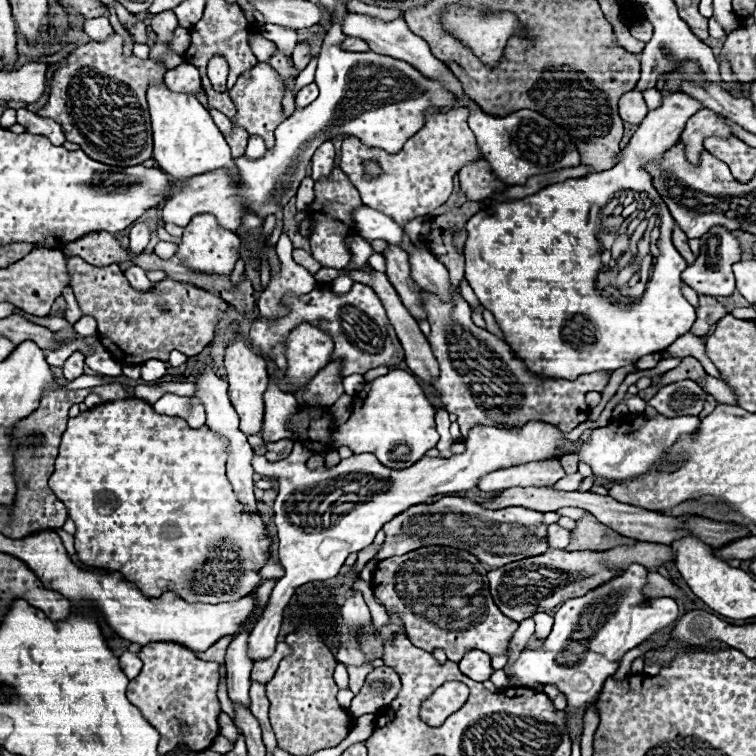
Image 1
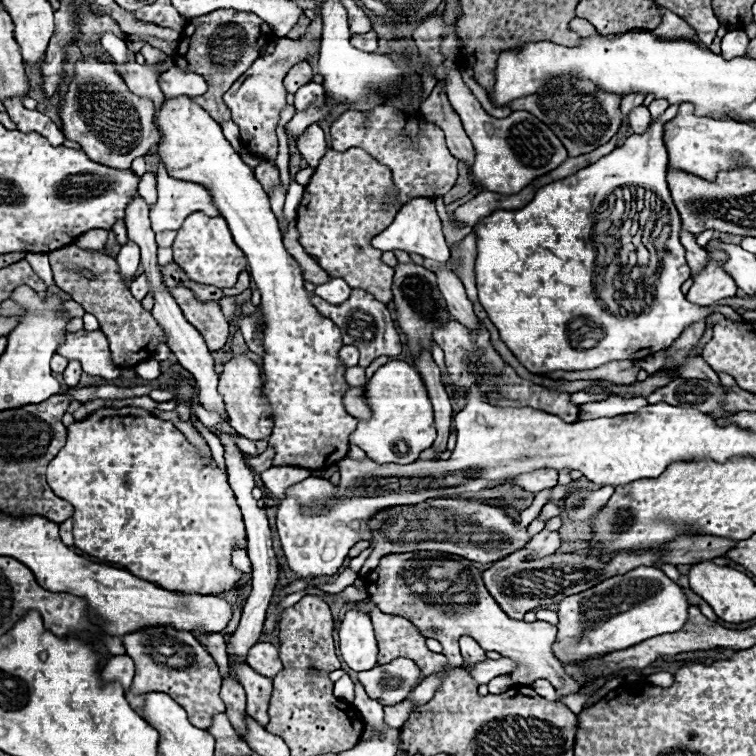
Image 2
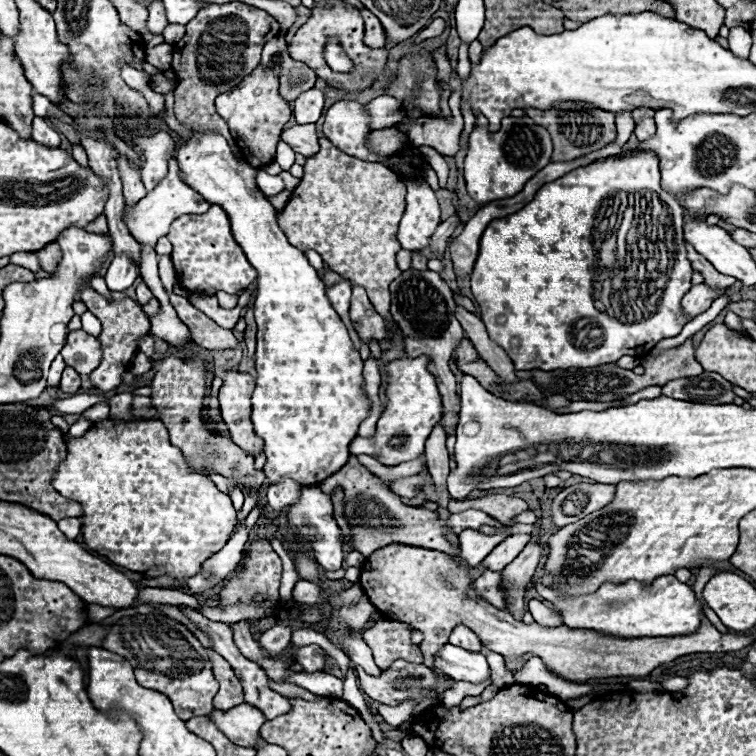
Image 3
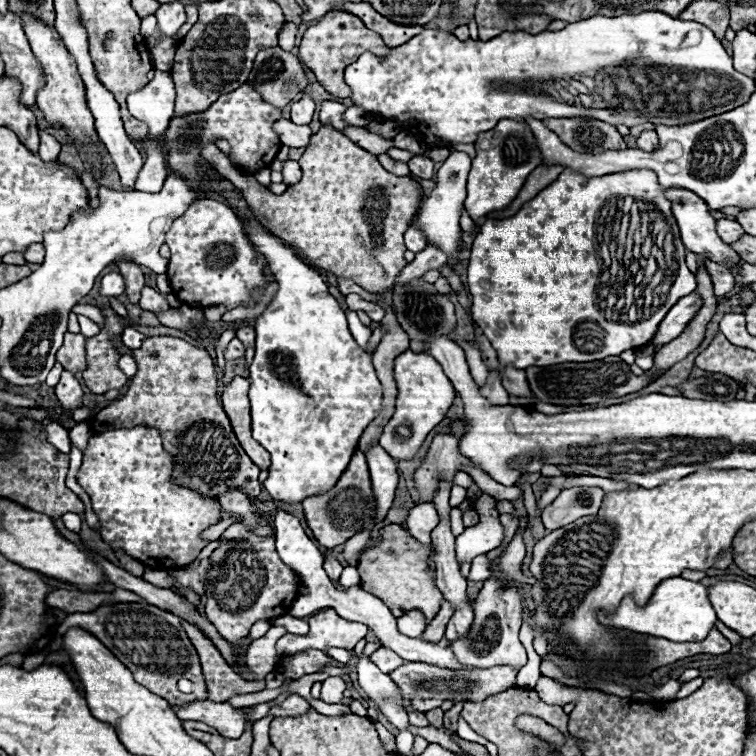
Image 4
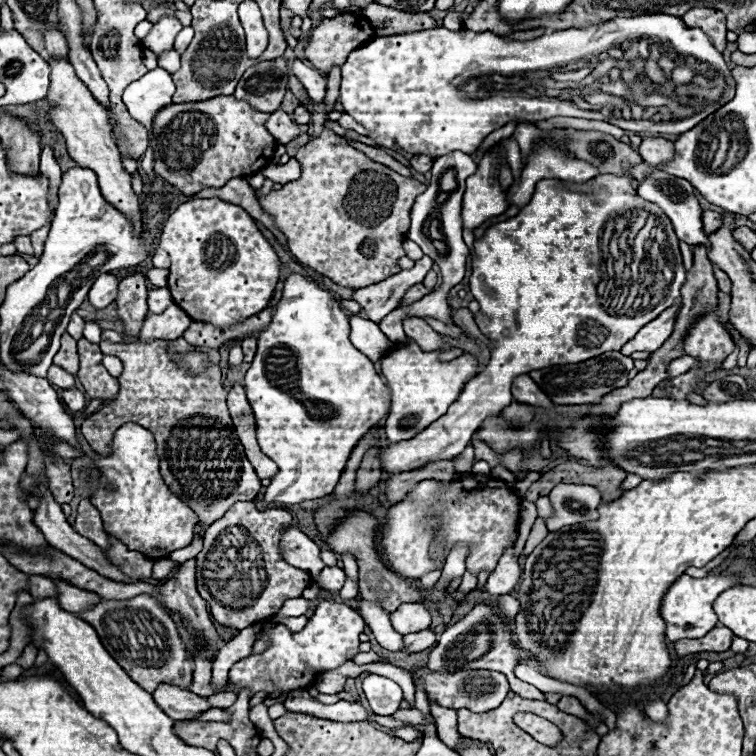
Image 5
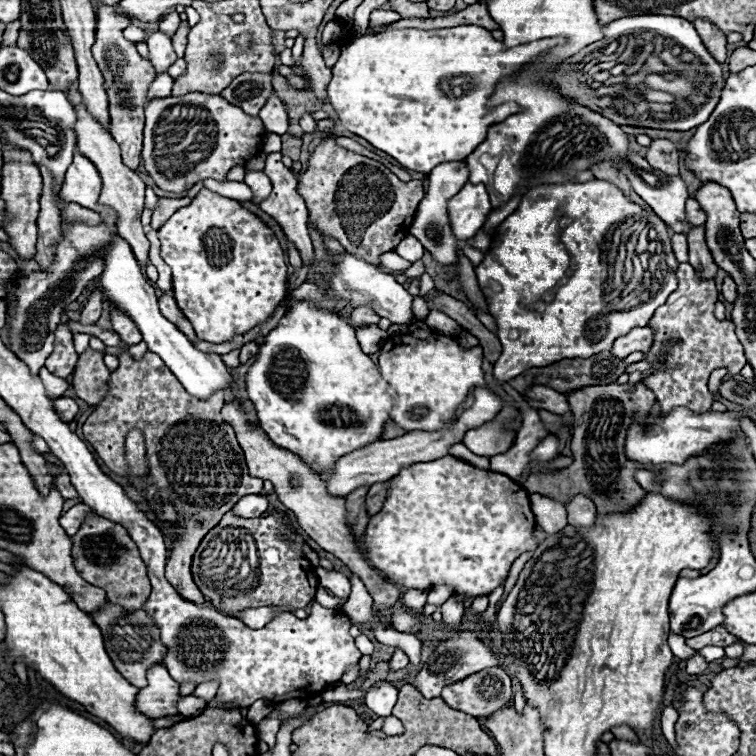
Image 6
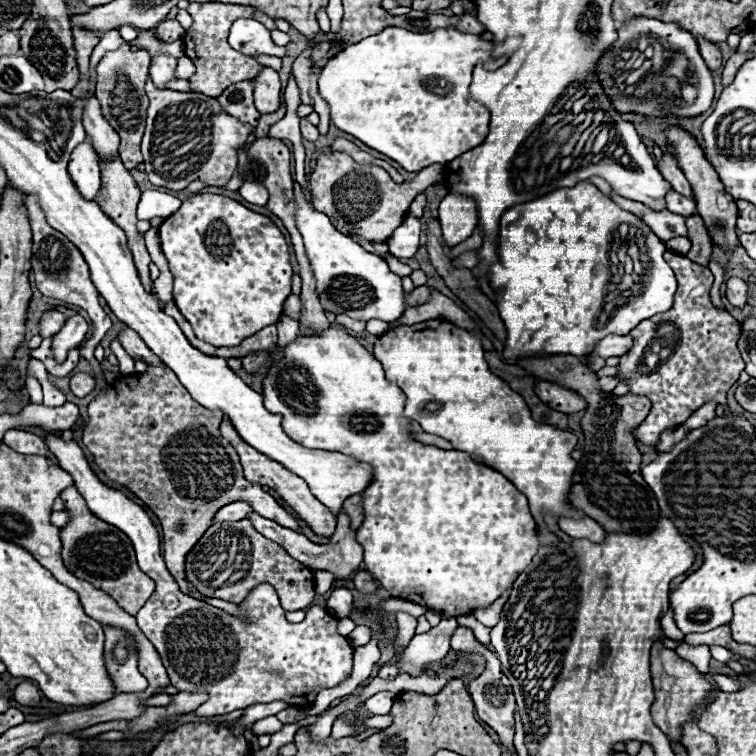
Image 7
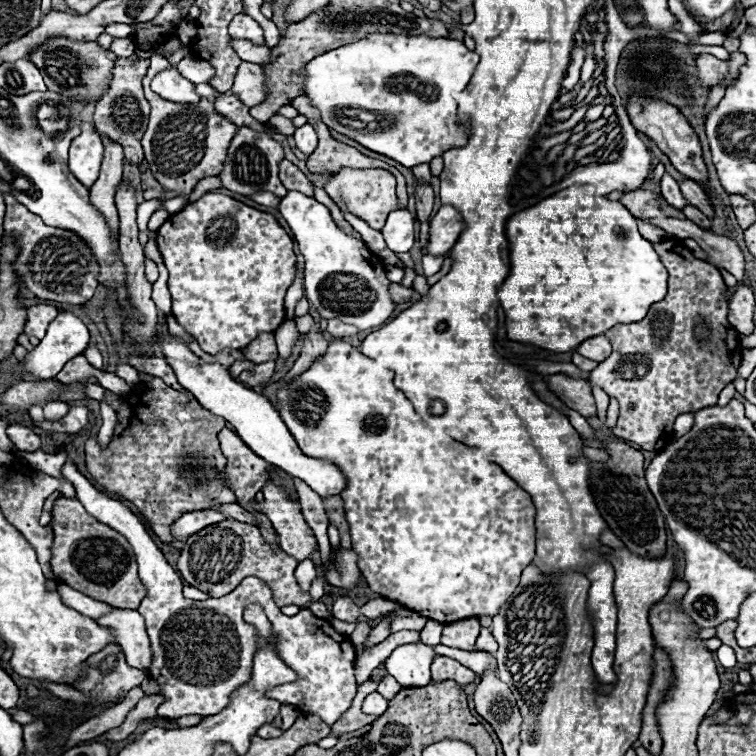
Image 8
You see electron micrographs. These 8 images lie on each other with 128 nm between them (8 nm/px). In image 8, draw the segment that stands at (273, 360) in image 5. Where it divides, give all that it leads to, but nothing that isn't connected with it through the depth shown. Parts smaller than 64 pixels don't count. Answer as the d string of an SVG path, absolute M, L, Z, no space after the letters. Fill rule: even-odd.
M334 340L330 342L326 356L318 360L318 364L312 364L298 380L290 380L286 388L278 394L280 398L280 416L294 434L298 446L302 452L310 458L318 460L330 460L334 462L340 472L346 476L346 488L340 492L342 502L344 502L344 512L346 512L346 522L350 528L350 538L352 538L352 550L358 554L358 568L362 568L362 576L368 582L370 590L380 594L386 600L394 600L400 606L418 612L424 618L450 624L462 618L478 618L478 616L496 616L502 604L510 598L510 594L516 590L520 582L522 570L532 562L534 550L536 550L536 526L534 526L534 516L536 508L530 498L500 466L494 462L486 460L486 454L480 448L470 448L466 444L454 442L454 440L444 440L434 434L432 428L424 424L424 420L414 412L410 400L392 384L390 370L378 366L374 360L362 356L362 352L348 342ZM198 510L198 512L186 512L182 514L172 526L170 526L170 532L172 532L172 538L178 540L178 542L184 542L188 536L192 536L194 532L210 526L210 524L216 524L218 520L226 520L226 516L220 516L220 512L216 510Z

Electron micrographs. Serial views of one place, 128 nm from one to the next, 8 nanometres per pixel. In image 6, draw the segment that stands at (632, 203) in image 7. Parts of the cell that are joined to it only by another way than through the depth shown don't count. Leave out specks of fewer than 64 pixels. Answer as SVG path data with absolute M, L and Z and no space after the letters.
M602 162L602 164L596 164L596 166L592 166L590 168L592 172L594 172L594 176L598 178L598 180L606 180L606 182L610 182L610 184L614 184L616 188L620 188L622 192L624 192L624 196L628 198L628 200L632 200L634 204L638 204L638 206L642 206L642 200L640 200L640 196L630 188L630 184L628 184L628 180L626 180L626 176L622 176L622 172L618 172L610 162Z

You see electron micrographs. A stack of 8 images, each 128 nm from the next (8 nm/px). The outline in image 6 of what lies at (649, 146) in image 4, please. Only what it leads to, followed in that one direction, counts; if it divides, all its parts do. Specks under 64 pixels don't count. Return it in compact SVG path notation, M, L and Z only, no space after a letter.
M654 140L648 148L646 160L652 168L668 176L678 176L678 148L670 140Z

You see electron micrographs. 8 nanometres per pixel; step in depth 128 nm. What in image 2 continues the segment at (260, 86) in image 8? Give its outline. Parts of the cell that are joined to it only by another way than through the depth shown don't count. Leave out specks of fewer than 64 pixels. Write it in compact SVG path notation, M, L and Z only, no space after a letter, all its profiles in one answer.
M312 124L310 128L306 128L306 132L302 132L302 136L296 138L296 146L298 146L298 152L300 156L312 166L316 168L318 166L318 160L322 158L322 154L326 152L326 138L324 138L324 132L318 124Z

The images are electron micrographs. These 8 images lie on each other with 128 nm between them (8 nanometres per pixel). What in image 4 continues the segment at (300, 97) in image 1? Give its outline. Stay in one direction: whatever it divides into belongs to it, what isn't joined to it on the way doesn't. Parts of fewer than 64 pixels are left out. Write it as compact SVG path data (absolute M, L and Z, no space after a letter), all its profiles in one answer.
M304 96L302 100L292 104L292 122L294 124L310 124L314 110L316 110L316 104L312 102L312 98Z

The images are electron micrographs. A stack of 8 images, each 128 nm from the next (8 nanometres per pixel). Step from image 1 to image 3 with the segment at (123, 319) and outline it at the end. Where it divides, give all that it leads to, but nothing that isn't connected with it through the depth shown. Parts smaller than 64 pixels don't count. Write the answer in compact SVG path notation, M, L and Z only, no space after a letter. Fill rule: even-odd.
M90 286L82 288L82 292L80 292L80 300L102 322L102 332L98 336L98 342L100 342L100 348L102 348L102 360L100 360L100 366L90 374L90 382L100 392L116 390L124 382L122 376L128 370L132 354L138 350L138 344L136 344L138 336L144 336L150 330L148 316L142 312L142 308L132 298L128 298L120 292L112 292L112 296L114 296L114 300L108 300L102 294L98 294L96 290L92 290ZM171 293L169 296L171 304L178 310L180 320L190 328L190 334L194 342L206 350L230 350L238 346L238 340L234 338L232 330L220 328L214 320L210 320L204 312L196 310L186 296L178 296Z

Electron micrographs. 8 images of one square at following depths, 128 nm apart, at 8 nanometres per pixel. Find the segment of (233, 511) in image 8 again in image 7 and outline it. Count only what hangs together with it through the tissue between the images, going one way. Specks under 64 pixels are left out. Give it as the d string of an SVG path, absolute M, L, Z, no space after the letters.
M250 512L246 518L250 518L250 522L254 524L254 528L264 534L266 538L282 544L282 548L286 548L286 552L290 552L290 556L294 556L298 562L306 564L308 568L312 570L328 570L332 572L336 578L340 580L346 580L350 574L358 572L362 568L362 546L354 540L354 530L350 530L350 520L344 512L340 512L338 516L338 524L336 524L336 532L330 536L328 544L314 544L310 542L304 534L298 534L290 528L284 528L280 524L276 524L274 520L268 520L268 518L262 518L258 516L256 512Z

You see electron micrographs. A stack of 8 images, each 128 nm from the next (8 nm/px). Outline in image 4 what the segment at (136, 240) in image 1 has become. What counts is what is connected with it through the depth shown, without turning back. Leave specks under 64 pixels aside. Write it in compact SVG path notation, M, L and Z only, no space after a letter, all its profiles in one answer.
M110 272L100 280L100 294L104 298L118 298L124 294L124 280L120 272Z

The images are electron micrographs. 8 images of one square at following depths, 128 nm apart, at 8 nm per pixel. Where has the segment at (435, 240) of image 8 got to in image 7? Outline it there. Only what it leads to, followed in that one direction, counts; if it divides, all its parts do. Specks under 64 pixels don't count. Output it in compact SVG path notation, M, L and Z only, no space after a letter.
M448 194L440 202L438 220L442 228L442 238L446 246L456 246L458 242L472 236L476 228L476 208L466 196Z

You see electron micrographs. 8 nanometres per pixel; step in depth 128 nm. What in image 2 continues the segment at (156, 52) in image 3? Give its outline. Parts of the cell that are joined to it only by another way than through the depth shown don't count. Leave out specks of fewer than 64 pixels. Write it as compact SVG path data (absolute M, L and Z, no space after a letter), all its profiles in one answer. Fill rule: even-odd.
M128 51L127 63L119 67L119 73L124 78L130 92L138 94L138 96L146 96L152 100L155 113L159 110L162 102L164 102L164 94L158 86L158 78L160 78L160 70L158 64L154 66L142 66L135 61L135 53ZM162 161L156 170L156 182L158 200L150 208L150 226L156 234L178 230L182 220L192 212L204 212L206 216L220 214L204 186L170 178Z

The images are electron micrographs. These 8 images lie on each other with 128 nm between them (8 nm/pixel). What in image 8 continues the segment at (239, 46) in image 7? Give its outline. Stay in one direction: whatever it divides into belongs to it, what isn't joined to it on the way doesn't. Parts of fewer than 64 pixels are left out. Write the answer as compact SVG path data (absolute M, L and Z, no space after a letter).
M238 14L230 26L228 26L228 34L230 38L238 38L238 40L252 40L254 44L264 44L264 36L262 36L262 28L258 26L256 20L252 20L250 16Z

